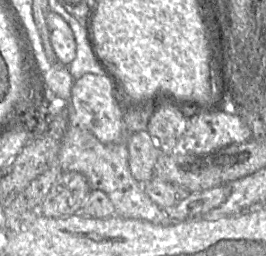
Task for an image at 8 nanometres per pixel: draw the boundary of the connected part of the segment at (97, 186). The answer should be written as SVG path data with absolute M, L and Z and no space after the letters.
M67 105L68 128L61 141L57 164L61 172L79 172L89 183L91 190L103 191L115 208L115 215L125 219L145 220L156 225L169 226L180 221L171 219L165 210L146 195L143 184L138 182L129 167L126 142L102 143L77 118L71 105Z

